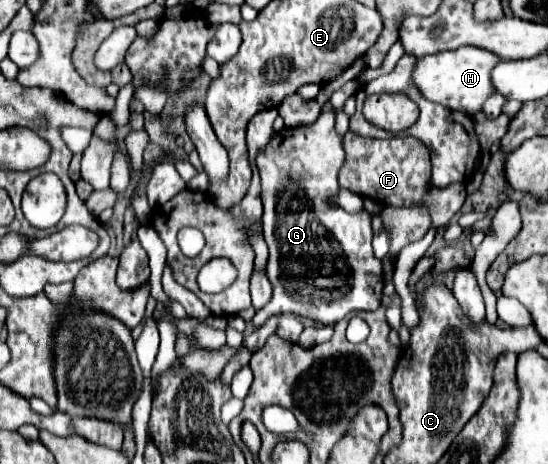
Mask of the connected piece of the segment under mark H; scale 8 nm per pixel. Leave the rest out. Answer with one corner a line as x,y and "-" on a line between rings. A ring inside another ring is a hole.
461,46
457,50
431,54
417,58
417,66
413,72
413,80
417,82
419,90
429,98
431,102
437,102
445,108
459,110
463,114
477,114
485,100
495,94
493,82
491,82
491,70
501,62
501,58
485,48
479,46

